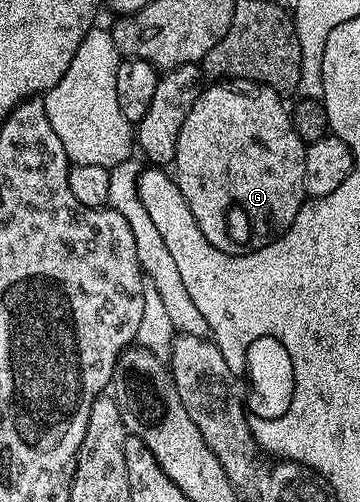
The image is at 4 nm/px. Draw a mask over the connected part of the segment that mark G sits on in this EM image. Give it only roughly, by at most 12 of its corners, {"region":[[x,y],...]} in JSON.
{"region":[[216,82],[174,179],[206,242],[241,256],[306,203],[281,93]]}

